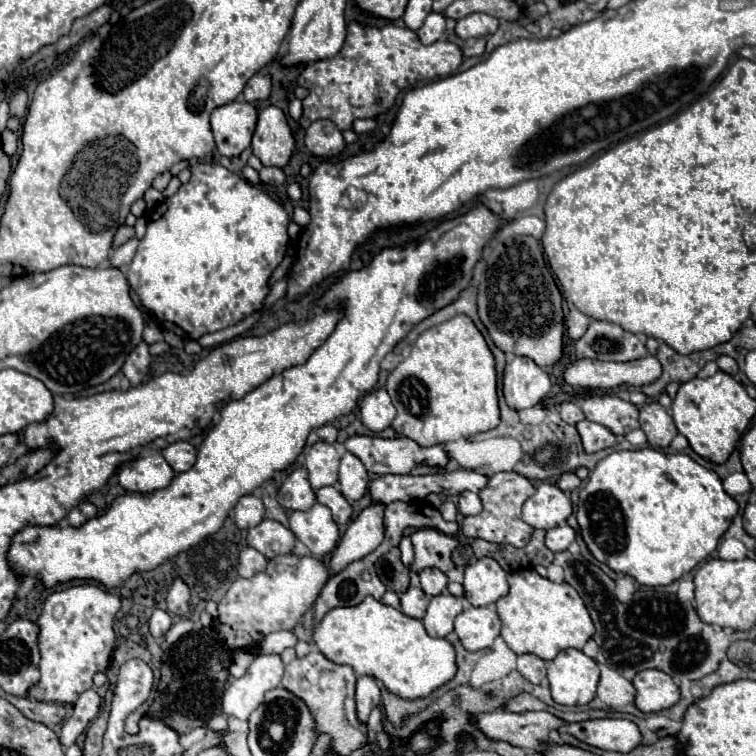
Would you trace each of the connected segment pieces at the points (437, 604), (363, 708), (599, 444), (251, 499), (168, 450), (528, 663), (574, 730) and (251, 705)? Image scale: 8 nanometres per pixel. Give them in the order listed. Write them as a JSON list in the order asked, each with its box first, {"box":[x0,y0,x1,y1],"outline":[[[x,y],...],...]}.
[{"box":[422,594,462,638],"outline":[[[438,594],[432,598],[422,624],[434,638],[442,638],[454,630],[454,620],[462,612],[462,604],[452,594]]]},{"box":[356,676,380,722],"outline":[[[360,676],[356,682],[356,716],[366,722],[372,708],[380,706],[380,688],[372,676]]]},{"box":[576,420,616,454],"outline":[[[580,420],[576,424],[576,430],[582,438],[582,446],[584,446],[586,454],[592,454],[592,452],[598,452],[598,450],[604,450],[604,448],[616,444],[616,436],[602,424],[596,424],[590,420]]]},{"box":[234,494,264,530],"outline":[[[248,494],[248,496],[242,496],[234,508],[234,524],[240,528],[240,530],[248,530],[248,528],[254,528],[256,524],[260,524],[264,520],[264,504],[260,498]]]},{"box":[160,442,196,472],"outline":[[[174,442],[160,450],[160,454],[168,460],[174,472],[186,472],[196,462],[196,448],[190,442]]]},{"box":[518,654,546,684],"outline":[[[520,654],[518,672],[532,684],[540,684],[546,678],[546,662],[536,654]]]},{"box":[568,718,642,752],"outline":[[[618,718],[568,724],[568,732],[590,746],[612,752],[630,752],[642,742],[638,726],[632,720],[618,720]]]},{"box":[222,654,284,720],"outline":[[[256,654],[246,674],[232,680],[226,688],[222,710],[240,720],[248,720],[260,706],[260,700],[264,700],[264,694],[280,686],[282,672],[284,662],[278,654]]]}]

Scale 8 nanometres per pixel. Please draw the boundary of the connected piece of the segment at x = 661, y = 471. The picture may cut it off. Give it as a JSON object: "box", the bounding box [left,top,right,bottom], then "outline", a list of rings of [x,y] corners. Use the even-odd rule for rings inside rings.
{"box":[578,448,738,586],"outline":[[[644,448],[644,450],[622,450],[622,452],[612,452],[606,458],[602,458],[596,468],[590,472],[588,484],[580,490],[580,502],[578,502],[578,524],[580,524],[580,534],[588,546],[588,550],[592,552],[592,556],[604,564],[608,564],[614,572],[622,572],[632,576],[636,582],[644,584],[644,586],[664,586],[670,584],[674,580],[678,580],[680,576],[688,574],[696,564],[700,564],[706,556],[710,556],[716,546],[718,540],[722,538],[722,534],[728,530],[732,518],[738,514],[738,504],[732,496],[728,496],[722,488],[722,480],[718,478],[718,474],[714,470],[708,470],[704,466],[700,466],[698,462],[694,462],[690,456],[686,454],[666,454],[662,450],[654,450],[654,448]]]}

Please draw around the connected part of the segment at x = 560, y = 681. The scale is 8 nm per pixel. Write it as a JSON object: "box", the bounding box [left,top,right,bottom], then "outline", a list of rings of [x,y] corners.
{"box":[548,650,598,706],"outline":[[[562,650],[548,662],[552,698],[564,706],[584,706],[596,696],[598,664],[580,650]]]}

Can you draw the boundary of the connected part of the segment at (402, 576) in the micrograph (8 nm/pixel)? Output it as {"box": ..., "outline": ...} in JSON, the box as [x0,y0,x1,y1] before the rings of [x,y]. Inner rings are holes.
{"box":[376,548,410,594],"outline":[[[392,548],[376,562],[376,572],[378,572],[378,578],[384,582],[384,586],[388,590],[394,590],[396,594],[402,594],[410,584],[408,568],[402,564],[398,548]]]}

